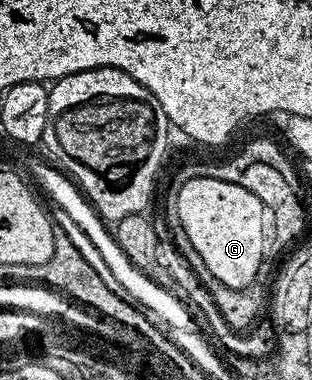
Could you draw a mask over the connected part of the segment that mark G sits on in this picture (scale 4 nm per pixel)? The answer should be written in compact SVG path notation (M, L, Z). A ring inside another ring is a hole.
M197 177L181 186L177 194L177 210L174 215L179 219L187 240L193 251L199 255L199 260L206 272L213 274L217 282L227 288L247 290L259 276L259 267L263 264L263 216L265 220L265 205L249 190L233 181L218 181L217 178Z

